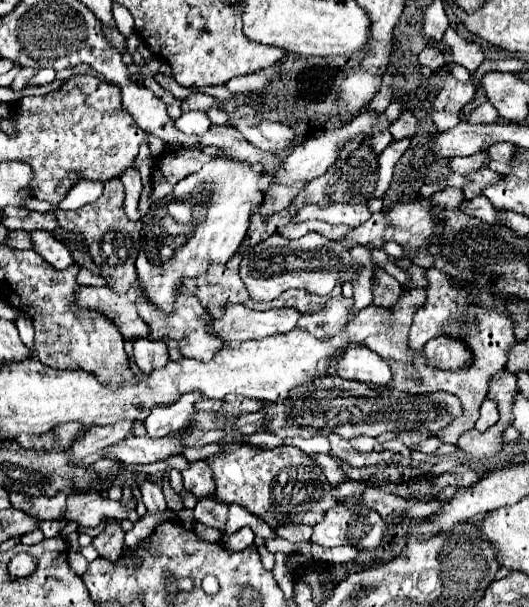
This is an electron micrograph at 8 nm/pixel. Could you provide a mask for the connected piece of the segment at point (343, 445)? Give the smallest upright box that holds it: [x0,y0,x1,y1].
[328,434,392,468]

